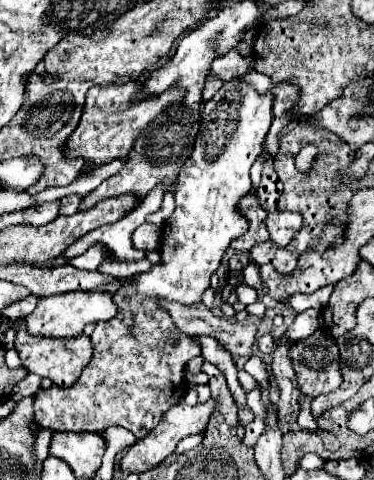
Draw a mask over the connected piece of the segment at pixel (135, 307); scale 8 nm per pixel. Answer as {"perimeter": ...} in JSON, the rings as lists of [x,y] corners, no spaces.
{"perimeter":[[[231,79],[223,83],[223,87],[203,105],[201,111],[201,127],[195,139],[193,153],[183,163],[179,171],[179,185],[175,187],[175,211],[165,221],[161,231],[161,263],[153,265],[149,271],[133,275],[127,283],[123,283],[115,293],[115,303],[119,313],[111,321],[101,321],[95,325],[91,333],[93,357],[91,363],[83,369],[75,387],[49,387],[39,389],[35,395],[35,419],[43,429],[51,431],[95,431],[101,433],[111,425],[121,425],[137,439],[145,437],[151,429],[155,429],[161,421],[161,415],[177,405],[187,393],[185,381],[185,365],[195,355],[201,355],[199,343],[195,337],[183,335],[171,315],[163,311],[163,301],[177,301],[183,305],[201,303],[203,293],[211,287],[209,279],[217,271],[223,253],[229,243],[241,237],[247,231],[247,221],[237,213],[237,201],[249,193],[251,177],[249,169],[255,159],[263,151],[263,143],[267,131],[273,121],[273,99],[271,93],[259,93],[251,85],[245,85],[241,79]]]}

